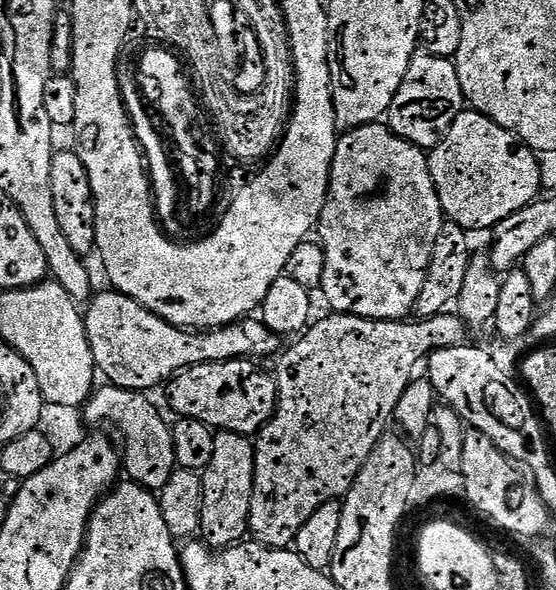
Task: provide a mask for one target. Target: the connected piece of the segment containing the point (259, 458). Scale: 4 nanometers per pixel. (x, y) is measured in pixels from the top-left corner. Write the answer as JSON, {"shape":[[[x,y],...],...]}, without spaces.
{"shape":[[[331,313],[330,318],[322,318],[313,323],[297,339],[298,342],[286,355],[283,353],[277,359],[278,372],[276,379],[278,383],[278,409],[274,418],[256,435],[254,442],[254,491],[252,492],[252,508],[250,509],[250,534],[253,541],[262,543],[263,546],[271,548],[286,548],[297,539],[300,528],[311,516],[322,507],[325,502],[332,502],[341,499],[350,487],[354,485],[356,476],[362,470],[362,466],[368,460],[368,456],[376,448],[376,444],[387,433],[389,423],[394,417],[394,410],[400,404],[401,397],[411,381],[416,377],[414,369],[418,361],[425,359],[435,349],[438,333],[434,322],[430,320],[399,320],[397,322],[373,322],[370,318],[358,318],[355,314]]]}

